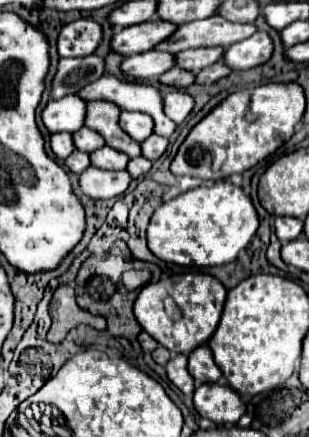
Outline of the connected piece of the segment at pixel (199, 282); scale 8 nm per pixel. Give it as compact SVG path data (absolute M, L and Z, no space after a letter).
M179 273L157 283L145 285L135 301L139 325L171 353L189 355L201 343L207 343L219 325L227 289L219 279L205 273Z

